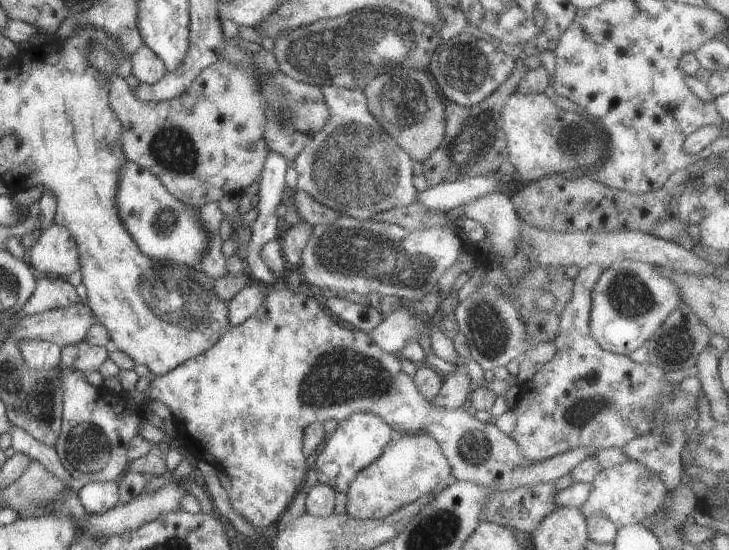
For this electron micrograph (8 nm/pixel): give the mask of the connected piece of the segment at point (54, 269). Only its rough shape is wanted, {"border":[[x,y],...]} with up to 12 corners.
{"border":[[51,223],[26,252],[41,274],[79,268],[69,230]]}

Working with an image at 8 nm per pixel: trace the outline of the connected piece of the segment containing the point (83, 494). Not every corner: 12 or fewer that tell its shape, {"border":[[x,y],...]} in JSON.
{"border":[[114,481],[78,486],[85,512],[99,513],[117,504]]}

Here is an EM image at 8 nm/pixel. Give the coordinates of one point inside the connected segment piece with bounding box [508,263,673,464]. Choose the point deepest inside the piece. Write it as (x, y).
(585, 397)

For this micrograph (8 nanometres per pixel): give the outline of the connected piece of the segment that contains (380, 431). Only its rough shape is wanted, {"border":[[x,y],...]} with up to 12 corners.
{"border":[[369,412],[337,422],[311,459],[318,482],[345,493],[381,454],[389,424]]}

